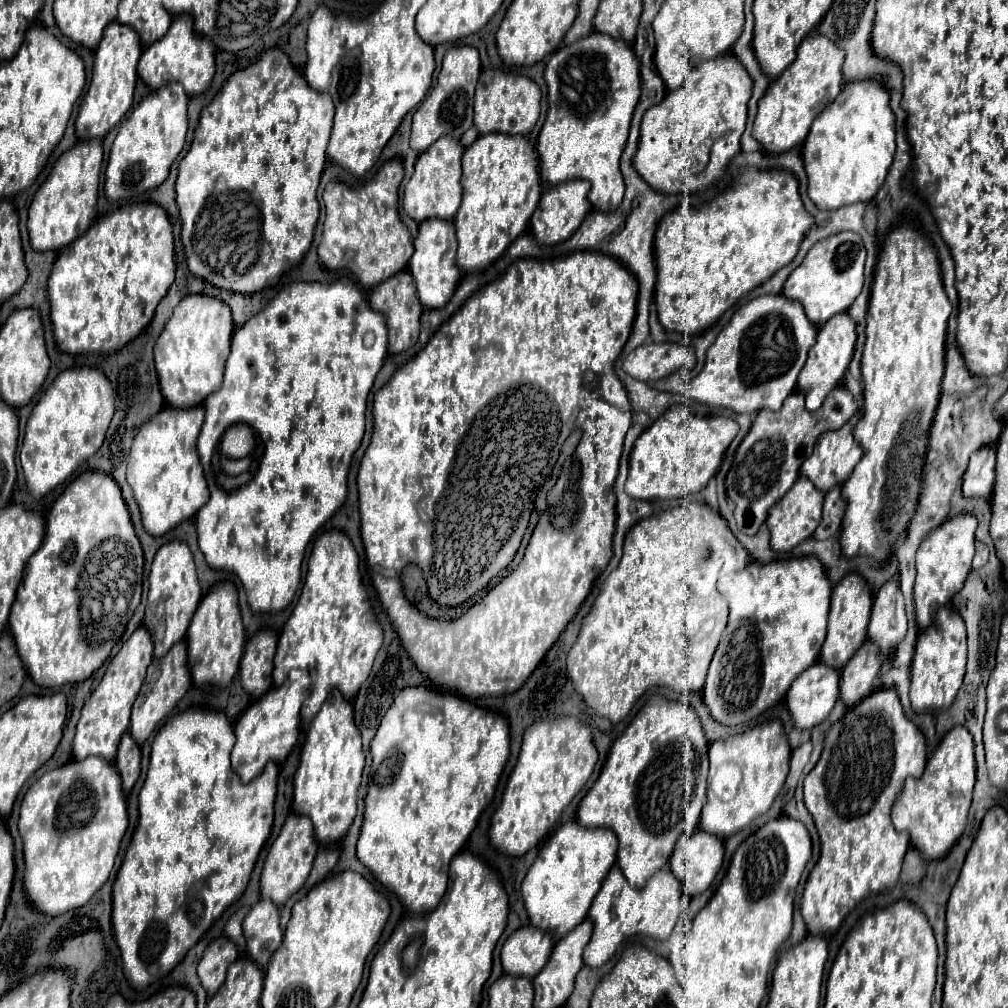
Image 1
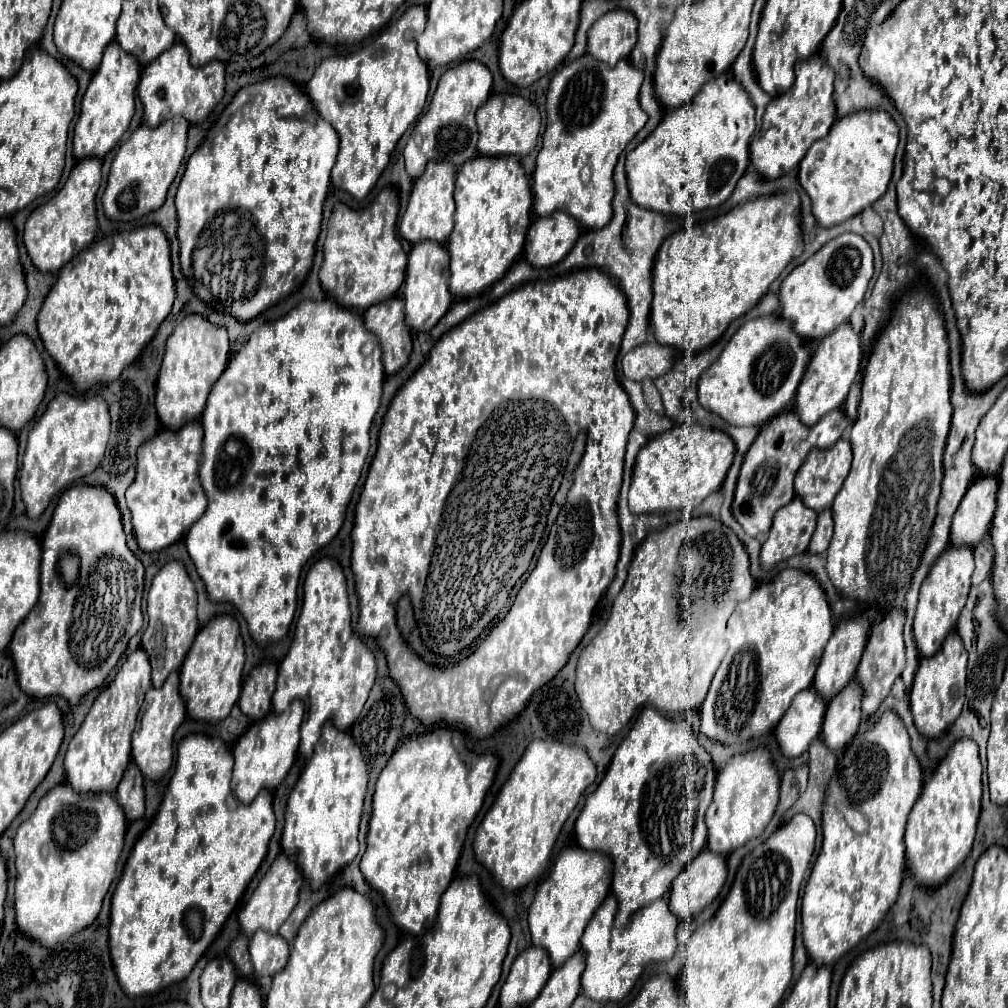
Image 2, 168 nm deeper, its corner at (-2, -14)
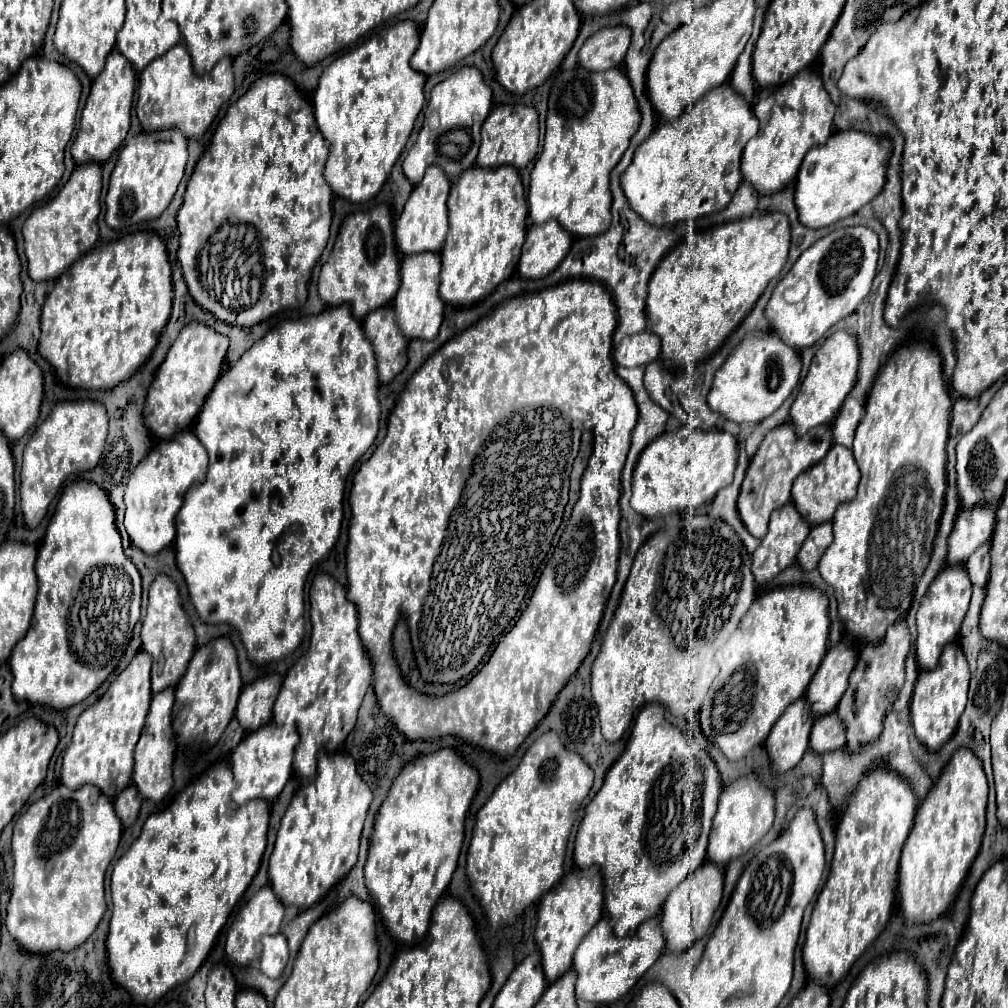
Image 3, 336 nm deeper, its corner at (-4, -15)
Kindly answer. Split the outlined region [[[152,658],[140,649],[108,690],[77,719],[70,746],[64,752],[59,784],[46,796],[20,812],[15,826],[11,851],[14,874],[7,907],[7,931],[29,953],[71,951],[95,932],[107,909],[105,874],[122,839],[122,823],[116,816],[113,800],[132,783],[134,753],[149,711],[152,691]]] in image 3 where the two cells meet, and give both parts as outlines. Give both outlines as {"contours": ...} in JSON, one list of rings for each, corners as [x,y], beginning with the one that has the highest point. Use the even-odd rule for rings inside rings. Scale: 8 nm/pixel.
{"contours":[[[[140,649],[129,666],[111,682],[105,694],[78,717],[70,746],[62,756],[59,783],[71,790],[92,784],[112,800],[132,783],[135,747],[152,699],[151,668],[151,656]]],[[[59,783],[56,787],[48,791],[46,796],[24,808],[14,824],[11,851],[15,870],[10,888],[10,901],[7,907],[7,931],[17,940],[18,944],[21,945],[24,950],[28,950],[29,953],[48,954],[48,952],[56,950],[65,952],[74,950],[86,942],[89,936],[95,932],[107,909],[107,903],[104,897],[105,874],[108,866],[112,865],[113,857],[120,844],[119,841],[122,839],[121,834],[123,829],[121,820],[116,816],[113,800],[105,796],[103,792],[99,791],[99,788],[92,786],[92,784],[83,785],[81,788],[78,788],[78,790],[71,790],[66,788],[63,783]]]]}

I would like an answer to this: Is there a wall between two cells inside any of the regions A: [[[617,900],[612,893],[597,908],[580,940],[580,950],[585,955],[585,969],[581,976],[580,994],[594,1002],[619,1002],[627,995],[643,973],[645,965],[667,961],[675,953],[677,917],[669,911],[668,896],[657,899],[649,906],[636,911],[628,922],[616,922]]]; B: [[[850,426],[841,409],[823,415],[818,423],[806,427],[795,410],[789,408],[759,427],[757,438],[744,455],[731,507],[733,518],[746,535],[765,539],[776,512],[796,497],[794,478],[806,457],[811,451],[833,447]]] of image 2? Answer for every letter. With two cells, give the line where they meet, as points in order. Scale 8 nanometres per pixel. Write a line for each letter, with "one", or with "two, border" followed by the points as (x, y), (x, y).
A: one
B: one

